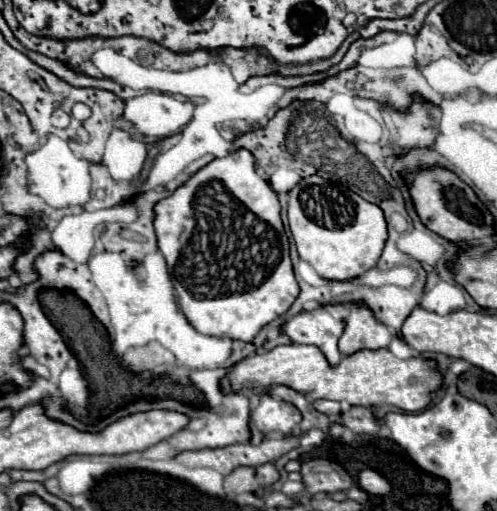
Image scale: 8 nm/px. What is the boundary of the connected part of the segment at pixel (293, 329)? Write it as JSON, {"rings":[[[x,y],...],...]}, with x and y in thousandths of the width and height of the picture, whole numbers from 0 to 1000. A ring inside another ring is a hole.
{"rings":[[[630,605],[590,616],[573,632],[573,652],[590,671],[642,679],[666,714],[678,714],[686,706],[678,667],[690,652],[690,628],[670,624],[654,605]]]}

